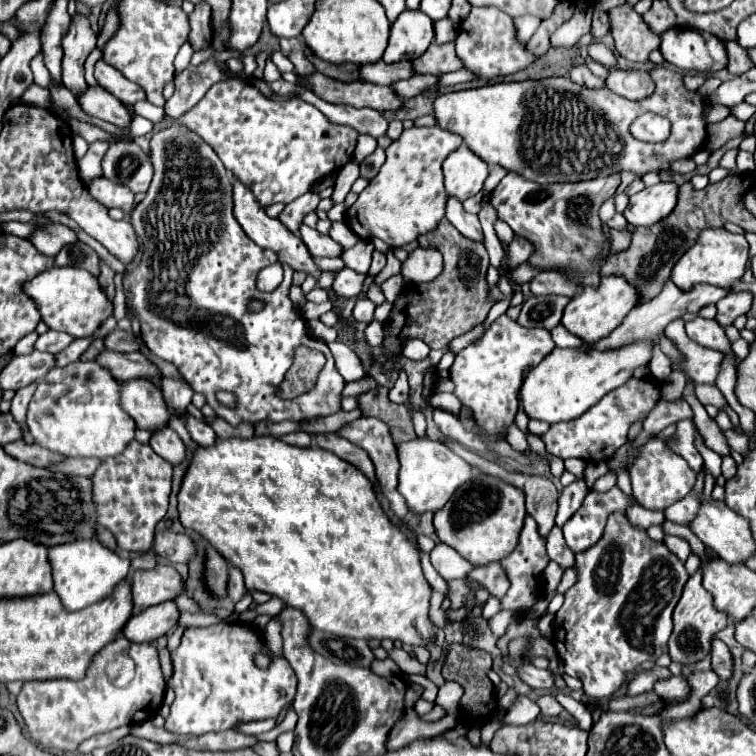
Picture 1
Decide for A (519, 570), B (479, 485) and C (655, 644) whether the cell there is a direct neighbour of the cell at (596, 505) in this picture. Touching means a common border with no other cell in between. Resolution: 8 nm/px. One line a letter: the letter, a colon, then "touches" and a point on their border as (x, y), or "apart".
A: apart
B: apart
C: touches (594, 544)

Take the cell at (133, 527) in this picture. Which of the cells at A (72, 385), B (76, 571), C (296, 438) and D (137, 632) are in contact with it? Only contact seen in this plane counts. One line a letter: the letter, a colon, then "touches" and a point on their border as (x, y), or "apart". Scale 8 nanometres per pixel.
A: touches (119, 453)
B: touches (122, 554)
C: apart
D: apart

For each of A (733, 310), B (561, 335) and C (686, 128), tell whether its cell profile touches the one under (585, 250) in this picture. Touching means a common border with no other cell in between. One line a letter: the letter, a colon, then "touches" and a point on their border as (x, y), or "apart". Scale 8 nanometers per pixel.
A: apart
B: apart
C: touches (561, 182)

